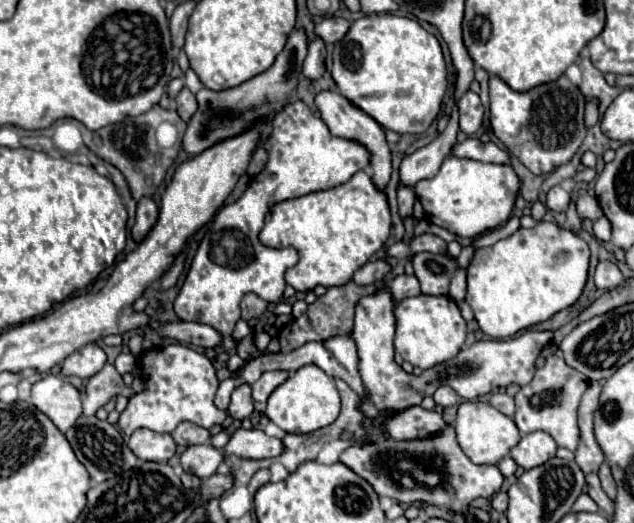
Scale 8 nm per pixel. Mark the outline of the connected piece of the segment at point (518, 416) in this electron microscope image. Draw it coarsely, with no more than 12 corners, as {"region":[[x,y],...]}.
{"region":[[560,350],[522,386],[514,422],[558,446],[580,440],[576,410],[588,378]]}

